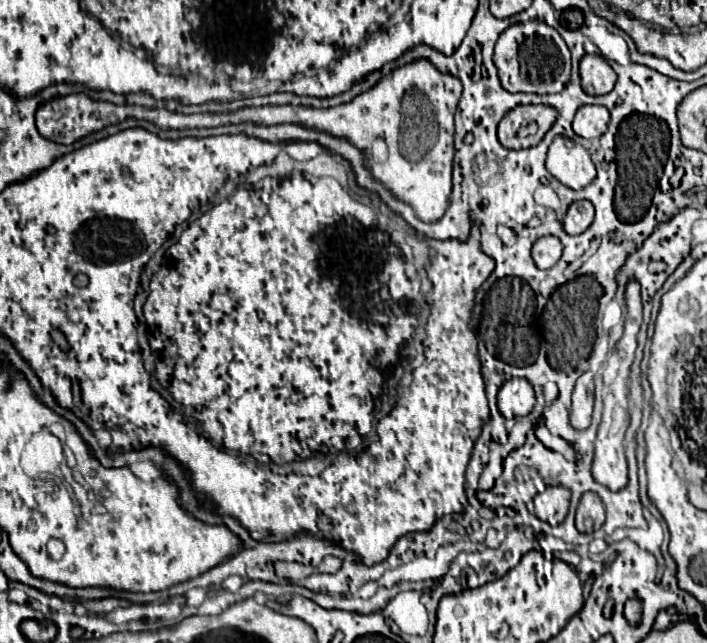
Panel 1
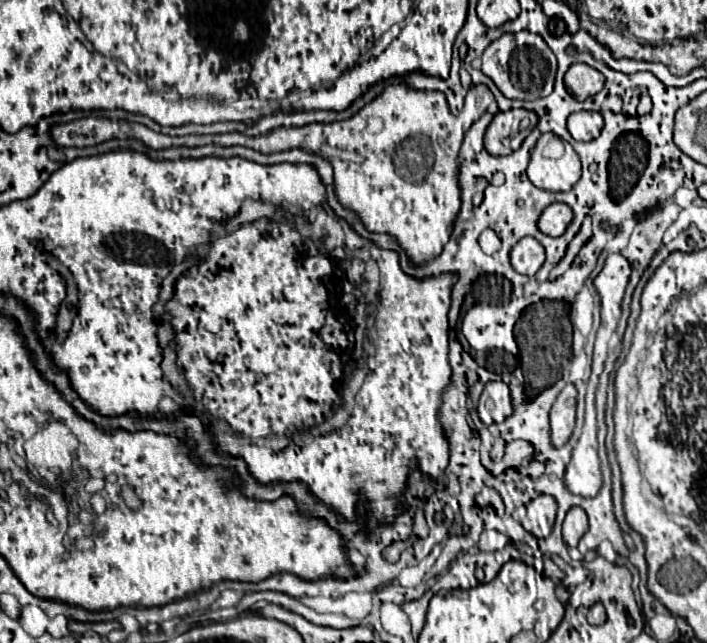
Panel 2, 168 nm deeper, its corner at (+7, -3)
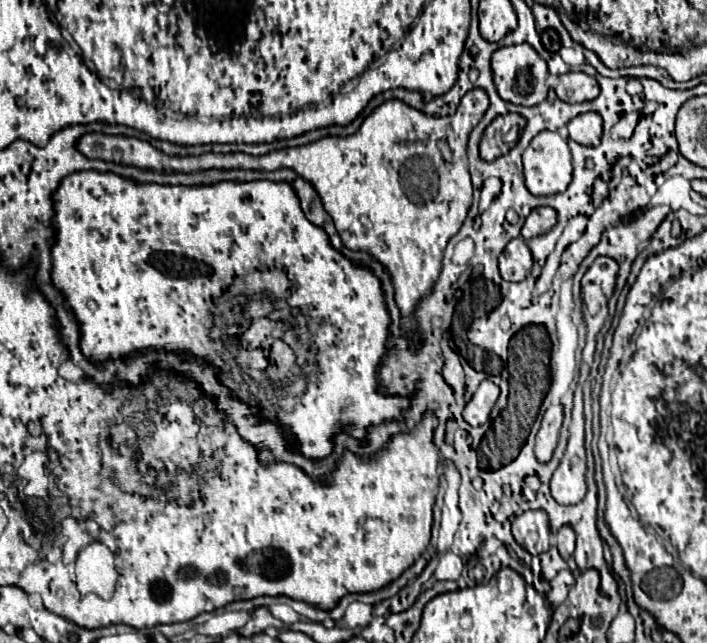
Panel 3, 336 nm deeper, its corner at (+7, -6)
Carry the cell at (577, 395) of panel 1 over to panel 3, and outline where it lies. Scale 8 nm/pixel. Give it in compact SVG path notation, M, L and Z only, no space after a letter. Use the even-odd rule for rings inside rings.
M559 404L549 406L545 416L543 416L537 438L535 438L535 458L537 458L537 462L545 464L545 462L551 460L553 450L557 446L557 436L559 436L561 422L563 422L563 408Z

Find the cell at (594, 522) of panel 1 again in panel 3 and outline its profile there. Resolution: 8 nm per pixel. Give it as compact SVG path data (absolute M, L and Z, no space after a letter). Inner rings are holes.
M563 526L557 532L557 550L563 556L563 560L569 560L573 556L573 550L575 550L575 532L571 530L571 526Z

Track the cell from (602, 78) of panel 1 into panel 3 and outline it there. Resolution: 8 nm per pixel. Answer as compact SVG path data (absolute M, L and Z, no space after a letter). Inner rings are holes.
M567 72L551 78L551 88L563 102L585 102L599 96L599 84L585 72Z

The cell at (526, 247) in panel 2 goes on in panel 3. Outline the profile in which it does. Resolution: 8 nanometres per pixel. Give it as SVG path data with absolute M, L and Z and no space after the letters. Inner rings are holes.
M523 238L511 240L505 246L503 254L499 256L499 272L501 272L501 278L507 282L525 280L531 272L531 266L533 266L533 256Z

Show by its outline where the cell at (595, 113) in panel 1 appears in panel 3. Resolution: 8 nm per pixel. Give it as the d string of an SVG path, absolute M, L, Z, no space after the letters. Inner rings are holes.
M585 112L579 114L577 118L573 118L569 124L569 138L579 142L581 146L597 146L601 140L601 116L595 112Z

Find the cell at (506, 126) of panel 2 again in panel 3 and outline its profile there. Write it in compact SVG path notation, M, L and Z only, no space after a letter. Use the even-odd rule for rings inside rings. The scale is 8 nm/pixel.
M499 116L485 128L481 144L479 144L479 154L483 160L495 160L509 150L509 146L503 142L503 136L501 136L501 124L503 120Z

